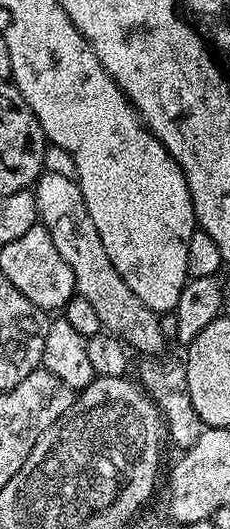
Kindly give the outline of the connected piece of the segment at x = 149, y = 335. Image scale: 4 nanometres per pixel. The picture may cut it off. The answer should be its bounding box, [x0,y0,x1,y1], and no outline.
[34,173,166,356]

